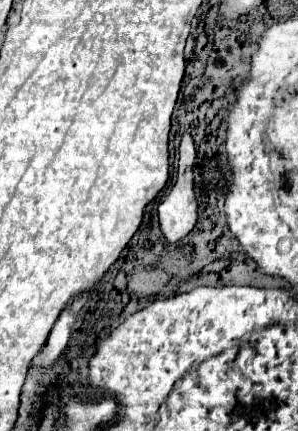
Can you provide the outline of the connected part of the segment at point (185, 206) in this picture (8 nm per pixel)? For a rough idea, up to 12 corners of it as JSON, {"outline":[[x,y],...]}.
{"outline":[[179,144],[177,182],[159,204],[167,242],[179,242],[197,224],[193,190],[195,146]]}

